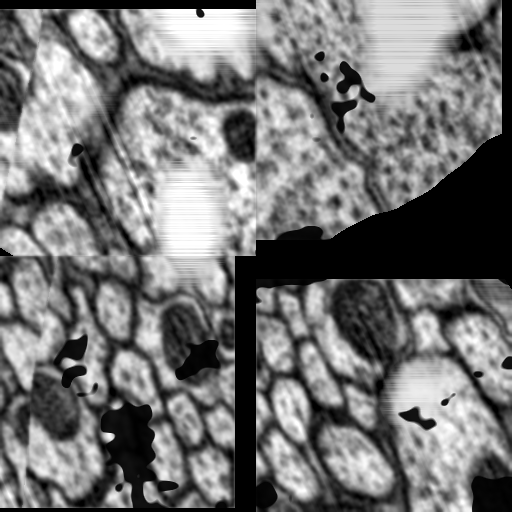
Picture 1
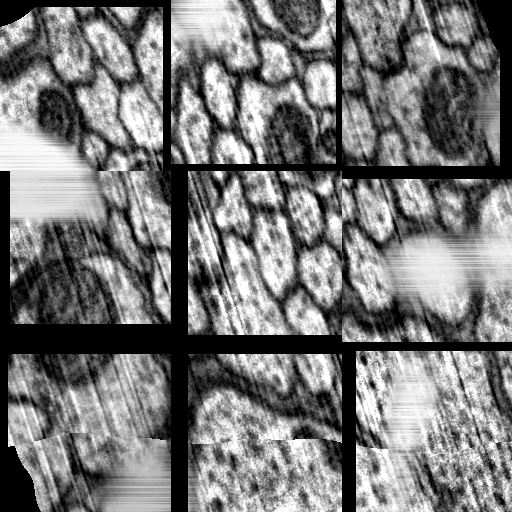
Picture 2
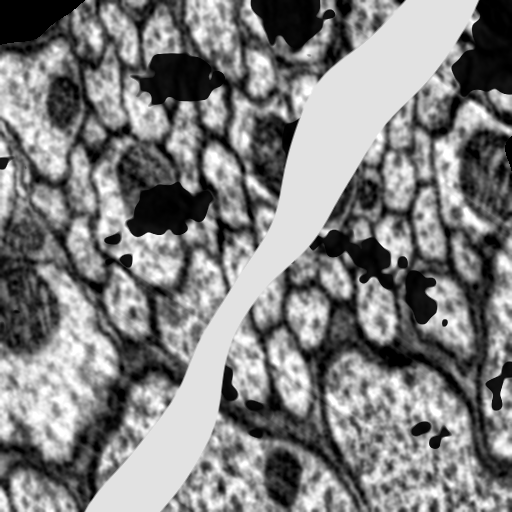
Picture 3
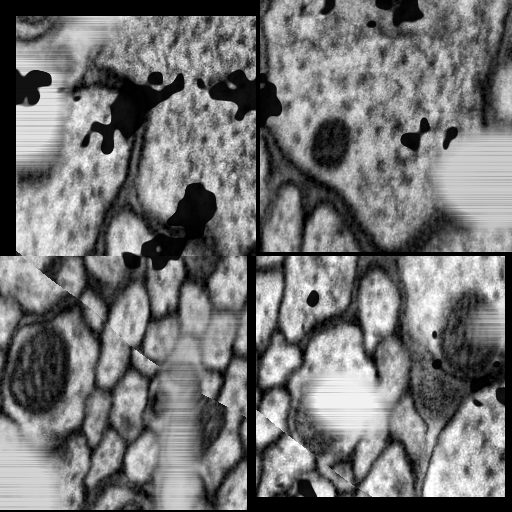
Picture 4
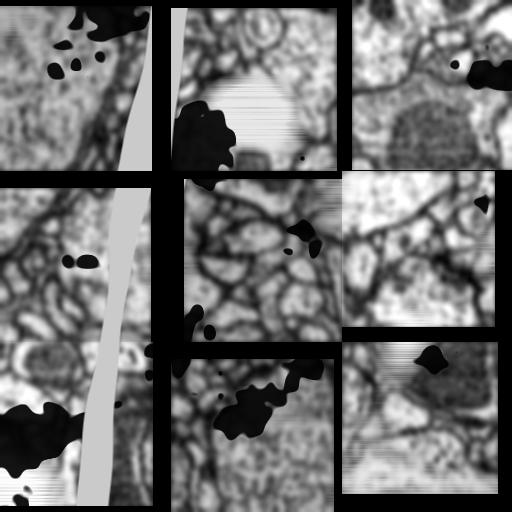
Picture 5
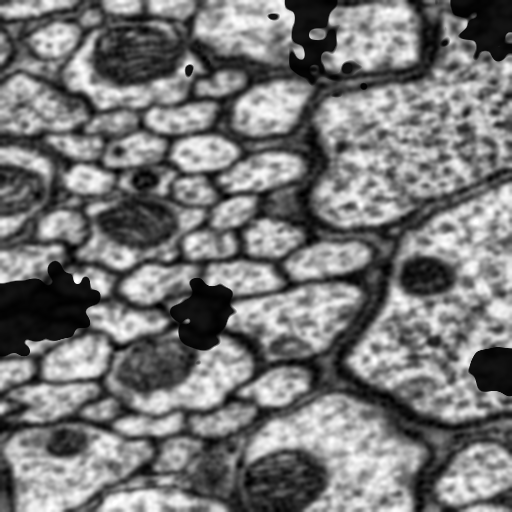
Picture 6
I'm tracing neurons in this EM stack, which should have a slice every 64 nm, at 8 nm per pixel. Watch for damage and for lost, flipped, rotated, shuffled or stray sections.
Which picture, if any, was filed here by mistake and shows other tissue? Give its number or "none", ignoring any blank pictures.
5

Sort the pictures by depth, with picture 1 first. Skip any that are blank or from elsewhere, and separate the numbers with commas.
1, 4, 6, 3, 2

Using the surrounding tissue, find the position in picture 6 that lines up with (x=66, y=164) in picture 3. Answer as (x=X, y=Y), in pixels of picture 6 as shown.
(x=135, y=438)

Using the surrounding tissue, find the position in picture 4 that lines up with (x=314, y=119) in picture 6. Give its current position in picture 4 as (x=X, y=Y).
(x=156, y=218)

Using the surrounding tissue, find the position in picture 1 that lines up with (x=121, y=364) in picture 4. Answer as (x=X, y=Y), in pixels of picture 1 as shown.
(x=305, y=372)

